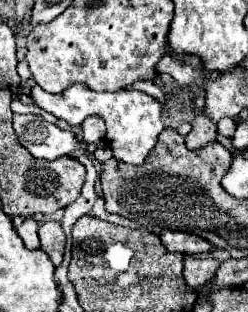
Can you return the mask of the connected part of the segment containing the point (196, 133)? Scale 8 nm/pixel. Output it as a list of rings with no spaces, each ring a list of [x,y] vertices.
[[[198,114],[192,122],[190,134],[186,136],[186,146],[196,150],[196,148],[202,148],[202,146],[210,144],[212,140],[216,140],[216,136],[218,136],[216,124],[210,118],[206,118],[204,114]]]

